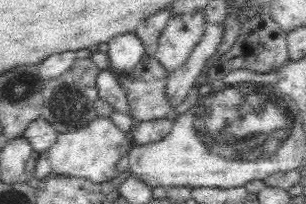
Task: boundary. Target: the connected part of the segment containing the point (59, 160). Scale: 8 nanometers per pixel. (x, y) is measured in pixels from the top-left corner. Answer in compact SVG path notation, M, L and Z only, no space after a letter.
M97 116L74 132L59 133L54 146L41 153L37 159L32 175L40 179L50 172L73 174L103 183L116 176L118 160L129 152L132 145L129 135L118 129L111 117Z

